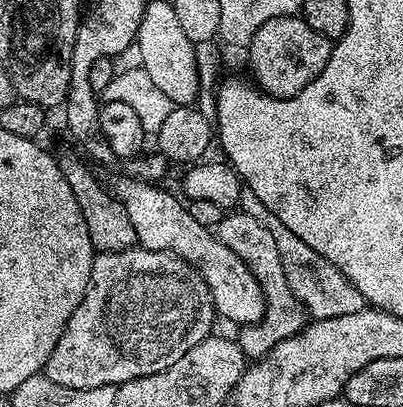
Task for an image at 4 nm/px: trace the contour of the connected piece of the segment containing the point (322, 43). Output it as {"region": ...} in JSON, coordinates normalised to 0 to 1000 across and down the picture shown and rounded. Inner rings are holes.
{"region":[[[710,39],[667,49],[650,74],[628,86],[623,108],[610,123],[623,147],[623,179],[630,206],[670,238],[725,238],[754,219],[816,155],[824,93],[801,91],[752,52],[749,39]],[[633,187],[633,189],[630,189]]]}

